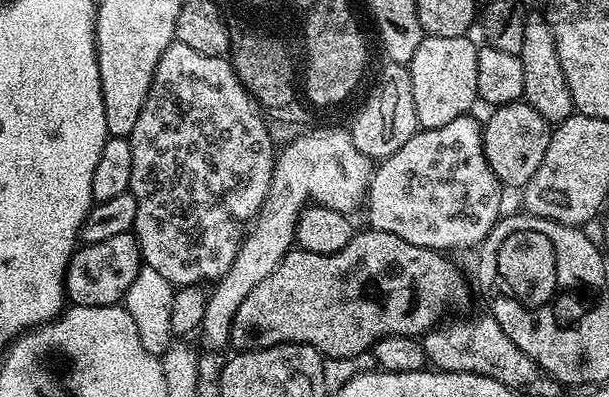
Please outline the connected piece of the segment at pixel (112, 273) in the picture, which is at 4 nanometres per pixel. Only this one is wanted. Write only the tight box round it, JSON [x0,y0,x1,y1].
[65,232,143,307]

